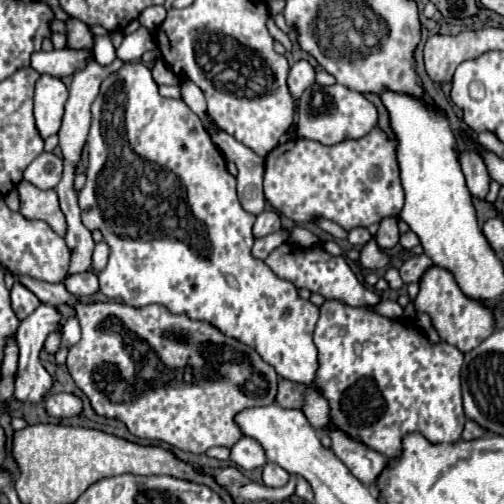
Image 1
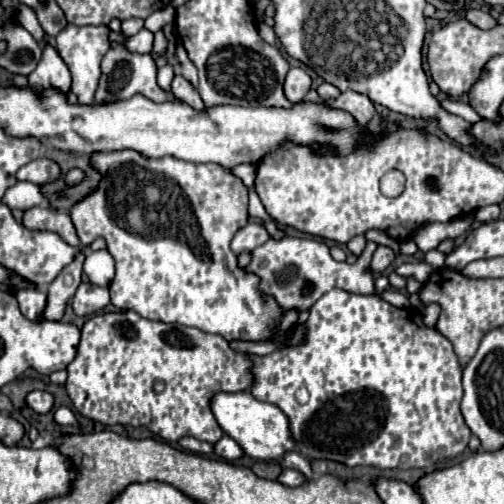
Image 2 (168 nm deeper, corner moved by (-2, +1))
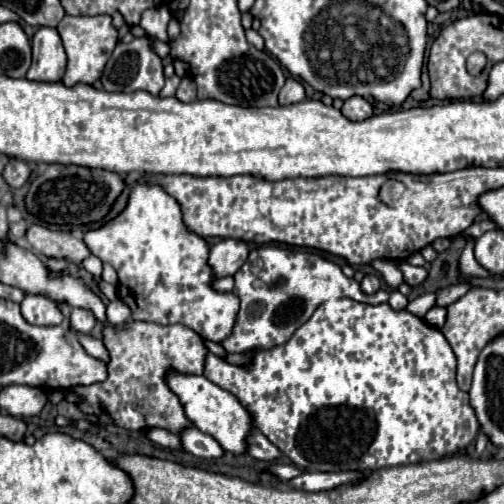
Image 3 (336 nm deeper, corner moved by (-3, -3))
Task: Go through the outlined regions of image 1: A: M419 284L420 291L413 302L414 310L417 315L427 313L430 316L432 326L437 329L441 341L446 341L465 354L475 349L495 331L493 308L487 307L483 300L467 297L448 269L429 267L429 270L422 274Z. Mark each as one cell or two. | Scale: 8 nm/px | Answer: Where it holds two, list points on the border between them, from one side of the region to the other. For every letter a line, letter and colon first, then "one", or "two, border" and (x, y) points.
A: one

